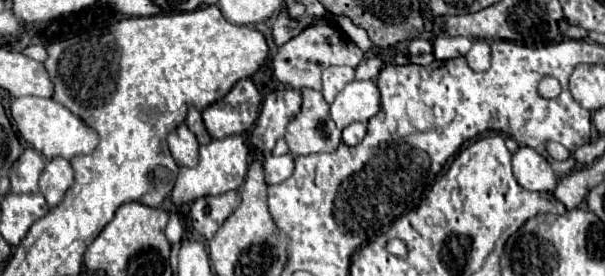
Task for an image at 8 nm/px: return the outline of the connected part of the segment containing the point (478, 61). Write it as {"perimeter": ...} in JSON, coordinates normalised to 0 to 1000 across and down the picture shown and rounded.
{"perimeter":[[[798,141],[785,149],[782,170],[779,170],[779,185],[769,199],[769,214],[772,214],[772,236],[782,257],[805,257],[808,250],[808,214],[812,214],[812,199],[808,199],[808,156],[798,149]]]}

